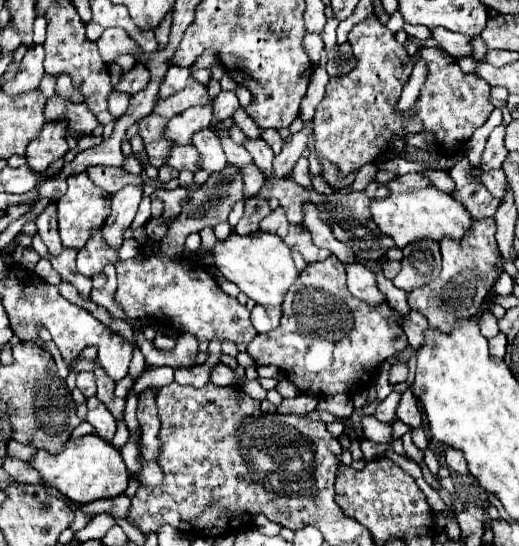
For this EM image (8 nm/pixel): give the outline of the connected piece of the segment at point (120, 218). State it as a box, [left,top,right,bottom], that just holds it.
[102,184,144,246]

